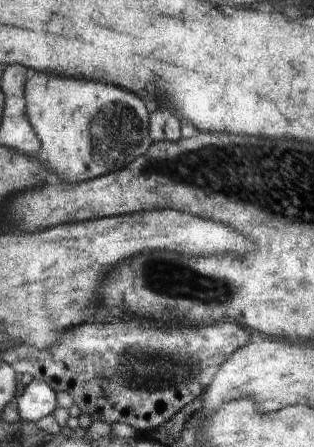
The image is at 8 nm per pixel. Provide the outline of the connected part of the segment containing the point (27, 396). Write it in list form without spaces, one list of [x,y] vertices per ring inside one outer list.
[[[33,380],[17,399],[21,418],[37,422],[53,413],[58,407],[56,394],[46,383]]]

